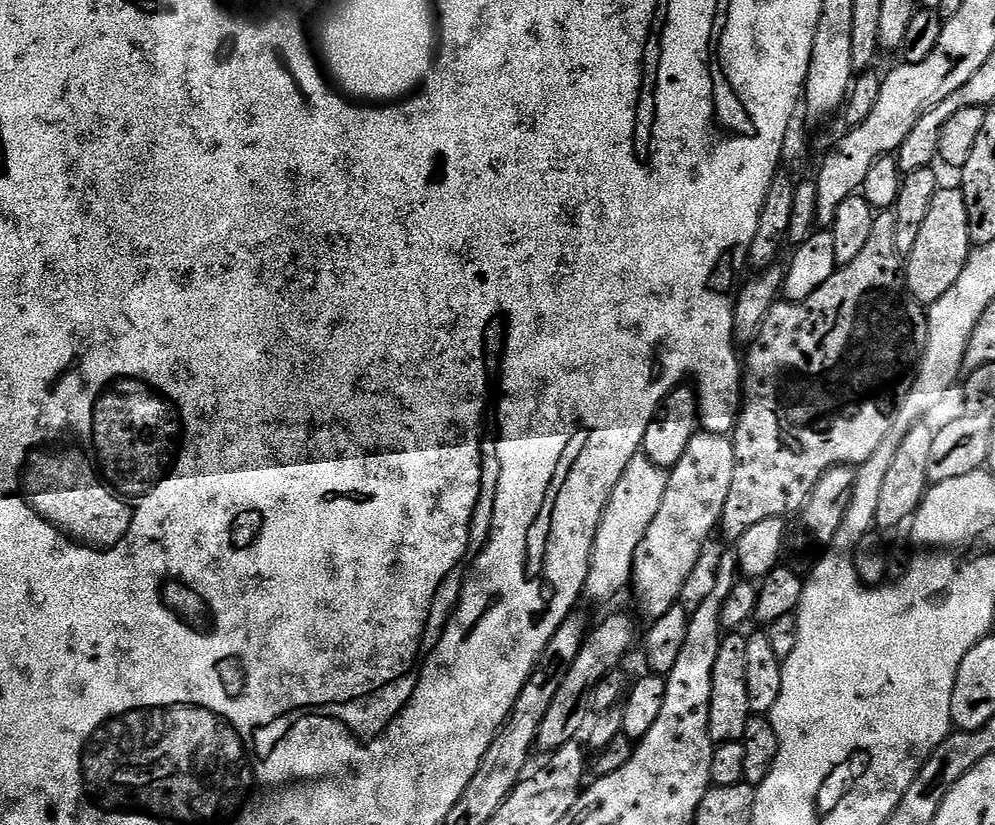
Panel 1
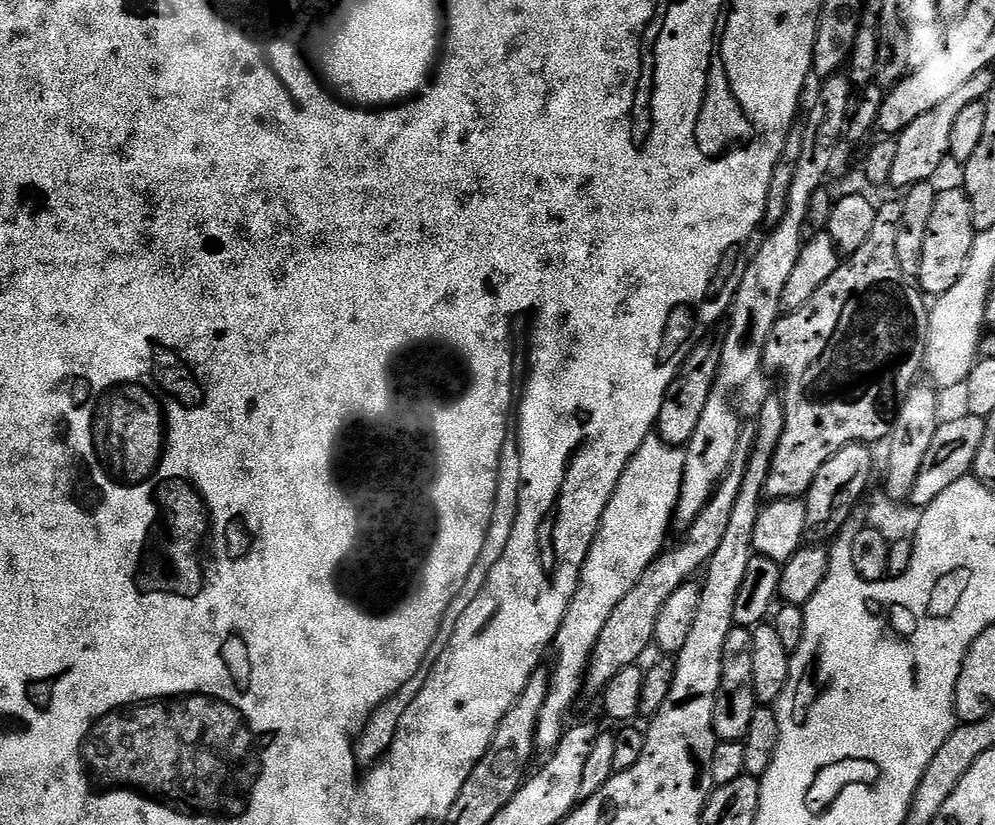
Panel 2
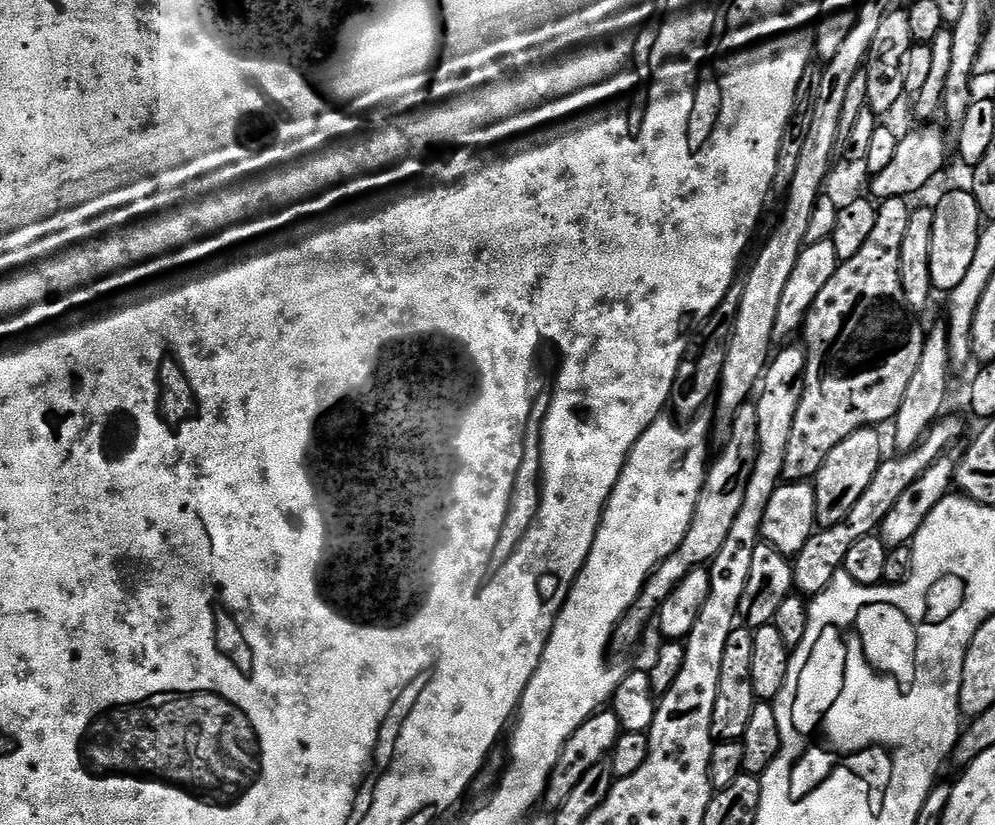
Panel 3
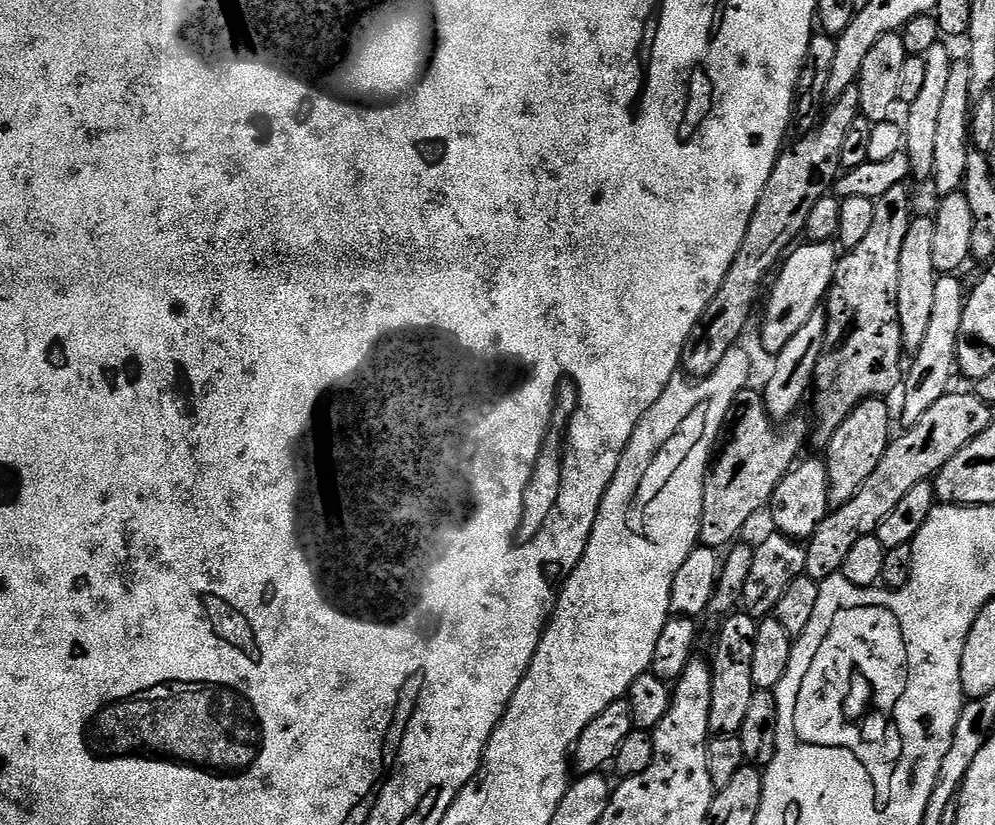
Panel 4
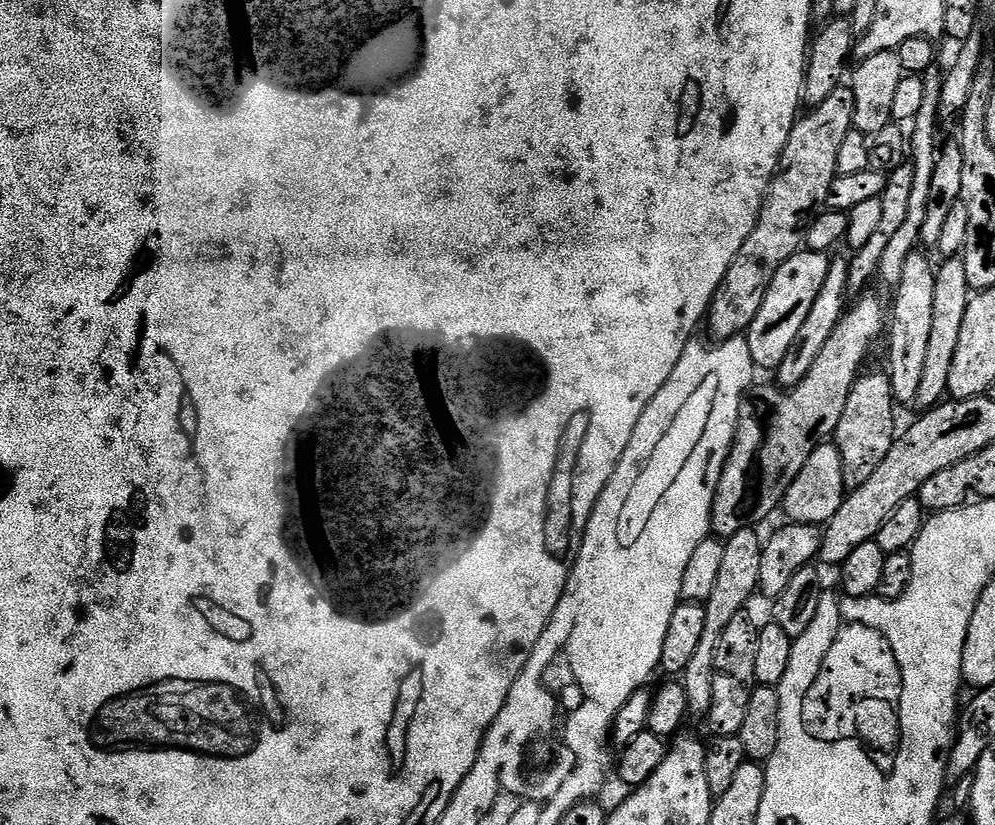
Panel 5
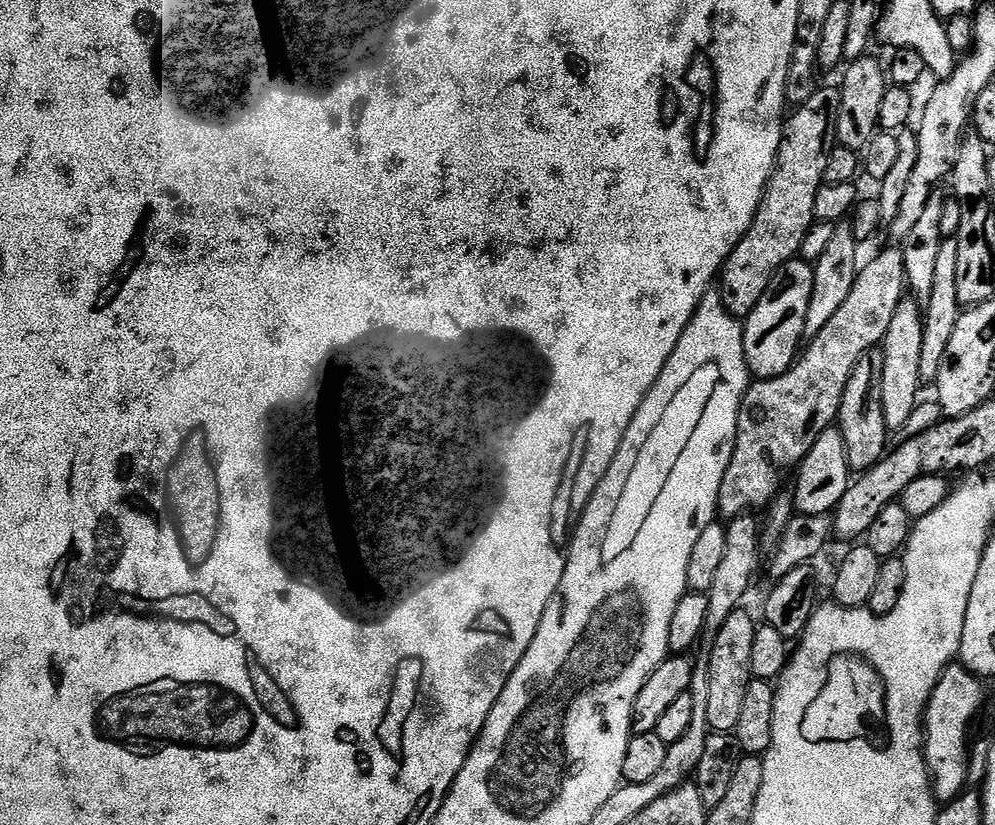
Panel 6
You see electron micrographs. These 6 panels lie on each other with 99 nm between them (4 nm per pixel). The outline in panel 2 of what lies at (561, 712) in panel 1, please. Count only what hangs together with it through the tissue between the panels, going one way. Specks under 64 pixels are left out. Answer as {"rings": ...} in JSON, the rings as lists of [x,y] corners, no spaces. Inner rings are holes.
{"rings":[[[744,426],[740,429],[738,438],[738,450],[732,459],[732,465],[726,470],[726,474],[720,479],[720,485],[714,490],[710,502],[706,502],[706,508],[698,518],[683,533],[684,541],[665,547],[660,555],[653,560],[652,565],[645,570],[642,578],[634,582],[630,594],[614,606],[614,614],[606,618],[606,626],[602,626],[602,632],[598,634],[598,640],[594,642],[592,656],[588,659],[588,671],[584,677],[583,691],[599,697],[604,688],[622,670],[631,664],[640,664],[643,661],[644,651],[654,644],[654,625],[658,622],[658,610],[666,606],[666,598],[678,590],[685,582],[691,581],[696,571],[708,565],[710,558],[714,558],[714,550],[722,543],[726,535],[726,525],[730,523],[730,513],[734,510],[734,502],[738,502],[738,490],[742,490],[742,478],[748,465],[748,455],[752,452],[754,432],[751,427]]]}

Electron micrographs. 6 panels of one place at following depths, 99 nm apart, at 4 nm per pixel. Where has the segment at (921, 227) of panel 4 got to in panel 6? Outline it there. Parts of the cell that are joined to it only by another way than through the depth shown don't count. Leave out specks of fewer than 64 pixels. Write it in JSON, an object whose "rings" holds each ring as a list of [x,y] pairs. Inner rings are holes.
{"rings":[[[905,298],[898,302],[894,318],[890,321],[890,330],[882,345],[886,366],[882,370],[882,414],[886,414],[886,426],[889,433],[899,433],[906,426],[910,414],[914,414],[916,405],[921,403],[919,396],[922,385],[922,334],[924,333],[925,309],[919,300]]]}

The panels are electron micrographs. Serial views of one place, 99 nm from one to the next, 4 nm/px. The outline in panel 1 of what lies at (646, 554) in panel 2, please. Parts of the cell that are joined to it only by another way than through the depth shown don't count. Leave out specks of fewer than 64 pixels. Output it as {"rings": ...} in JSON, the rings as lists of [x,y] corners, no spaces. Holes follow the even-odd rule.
{"rings":[[[642,454],[630,458],[624,471],[624,477],[614,486],[610,494],[610,502],[600,519],[598,534],[594,538],[592,557],[588,567],[588,577],[584,583],[583,595],[592,600],[608,600],[620,591],[629,587],[634,566],[634,550],[638,550],[638,542],[646,538],[646,530],[650,530],[650,522],[654,522],[654,514],[658,514],[658,506],[662,506],[662,494],[666,494],[668,472],[659,468],[650,458]]]}

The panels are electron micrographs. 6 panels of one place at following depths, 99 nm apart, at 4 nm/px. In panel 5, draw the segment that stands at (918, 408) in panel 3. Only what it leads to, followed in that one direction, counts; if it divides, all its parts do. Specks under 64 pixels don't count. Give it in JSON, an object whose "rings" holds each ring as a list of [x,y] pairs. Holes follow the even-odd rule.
{"rings":[[[948,258],[943,263],[944,265],[936,268],[934,323],[926,349],[926,367],[922,369],[922,382],[918,385],[918,394],[914,401],[915,407],[920,407],[920,410],[935,408],[945,399],[950,382],[950,362],[954,358],[954,350],[958,350],[958,338],[962,335],[962,322],[966,319],[966,306],[970,299],[963,259]]]}

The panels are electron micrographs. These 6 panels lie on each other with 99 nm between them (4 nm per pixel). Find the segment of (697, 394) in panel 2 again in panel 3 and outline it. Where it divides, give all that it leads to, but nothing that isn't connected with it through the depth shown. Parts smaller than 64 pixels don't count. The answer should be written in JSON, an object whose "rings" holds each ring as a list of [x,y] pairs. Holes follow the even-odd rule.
{"rings":[[[737,278],[730,286],[730,290],[726,290],[726,298],[722,298],[722,302],[718,302],[718,306],[705,318],[704,323],[695,329],[689,346],[684,351],[684,357],[678,366],[678,374],[674,374],[670,397],[671,415],[681,421],[687,422],[703,413],[704,407],[707,404],[709,407],[710,401],[716,395],[716,388],[722,376],[722,366],[726,364],[728,339],[734,330],[734,318],[738,318],[738,305],[742,302],[743,286],[743,279]]]}

